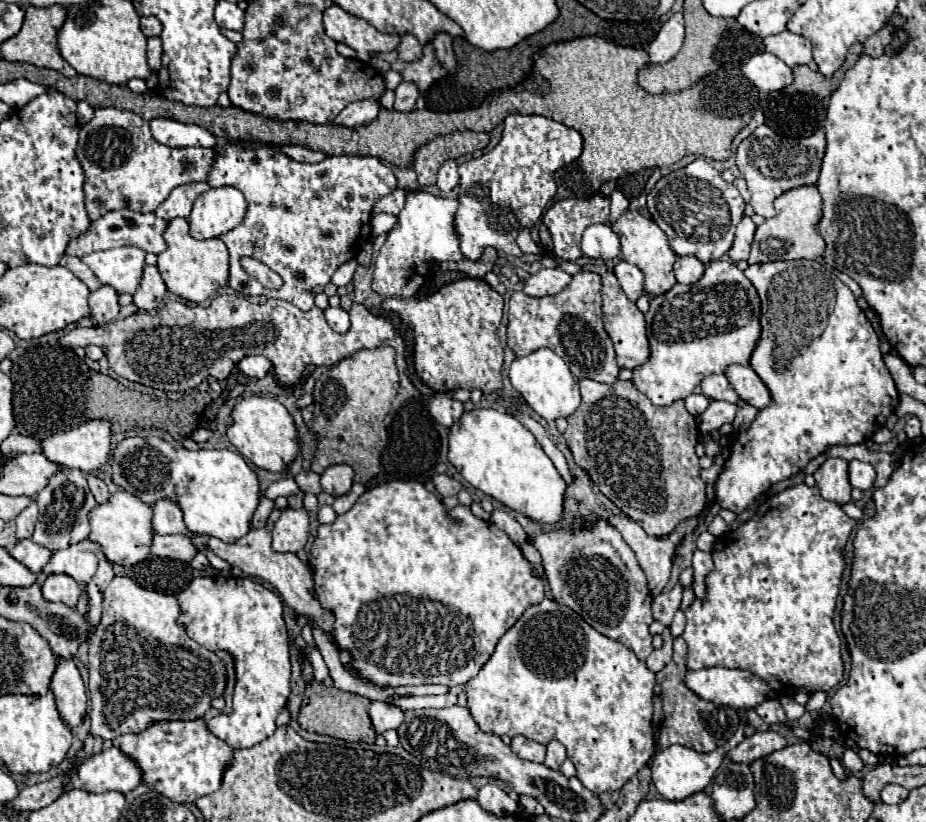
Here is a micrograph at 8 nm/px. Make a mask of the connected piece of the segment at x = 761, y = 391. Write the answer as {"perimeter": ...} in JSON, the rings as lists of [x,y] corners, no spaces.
{"perimeter":[[[728,366],[726,368],[726,378],[734,392],[748,402],[754,408],[764,408],[770,402],[770,392],[764,386],[764,382],[756,376],[756,372],[750,366]]]}

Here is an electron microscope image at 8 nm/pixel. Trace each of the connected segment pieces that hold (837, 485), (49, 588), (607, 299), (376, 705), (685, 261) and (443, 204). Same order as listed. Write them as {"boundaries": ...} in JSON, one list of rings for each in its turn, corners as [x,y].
{"boundaries":[[[[828,458],[816,472],[814,472],[816,488],[820,490],[822,498],[830,502],[838,502],[840,506],[850,502],[850,482],[848,482],[848,462],[842,458]]],[[[52,574],[42,584],[42,594],[46,600],[62,602],[66,606],[76,606],[80,592],[82,592],[80,584],[66,574]]],[[[612,272],[602,274],[602,322],[606,328],[606,334],[610,336],[616,352],[616,362],[620,368],[634,370],[640,364],[644,364],[650,356],[648,350],[648,338],[646,338],[646,324],[644,324],[644,314],[638,310],[634,302],[622,294],[620,282]]],[[[372,702],[370,720],[372,720],[376,734],[384,734],[386,730],[398,728],[404,722],[404,712],[396,706],[388,706],[386,702]]],[[[684,256],[674,262],[674,276],[680,284],[694,284],[702,278],[704,264],[694,256]]],[[[422,188],[406,190],[406,206],[400,210],[394,228],[386,234],[386,242],[378,254],[374,268],[372,290],[380,296],[414,296],[422,286],[424,278],[430,272],[430,266],[446,260],[462,260],[462,252],[458,248],[458,236],[454,232],[454,212],[458,208],[458,200],[448,200],[442,196],[434,196]]]]}

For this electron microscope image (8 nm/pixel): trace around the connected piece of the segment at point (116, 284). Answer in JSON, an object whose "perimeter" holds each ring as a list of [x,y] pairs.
{"perimeter":[[[120,246],[86,254],[82,256],[82,262],[90,266],[100,284],[112,286],[118,290],[118,294],[134,294],[142,278],[144,254],[146,252],[138,250],[136,246]]]}

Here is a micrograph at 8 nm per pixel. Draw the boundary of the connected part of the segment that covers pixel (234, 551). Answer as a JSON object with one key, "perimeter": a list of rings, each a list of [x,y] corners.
{"perimeter":[[[272,518],[268,520],[268,524],[260,530],[250,530],[246,536],[242,536],[238,542],[234,544],[226,544],[218,538],[212,536],[204,536],[204,534],[190,534],[190,542],[194,542],[194,546],[198,550],[212,550],[216,556],[220,556],[222,560],[230,562],[232,566],[238,566],[244,574],[248,576],[258,576],[264,578],[266,582],[270,582],[280,596],[284,598],[284,602],[294,608],[298,614],[310,616],[314,624],[318,624],[320,628],[324,628],[326,632],[330,632],[332,628],[332,614],[320,608],[320,602],[312,596],[314,590],[314,582],[312,582],[312,574],[308,572],[306,564],[298,560],[296,554],[278,554],[272,550]]]}

